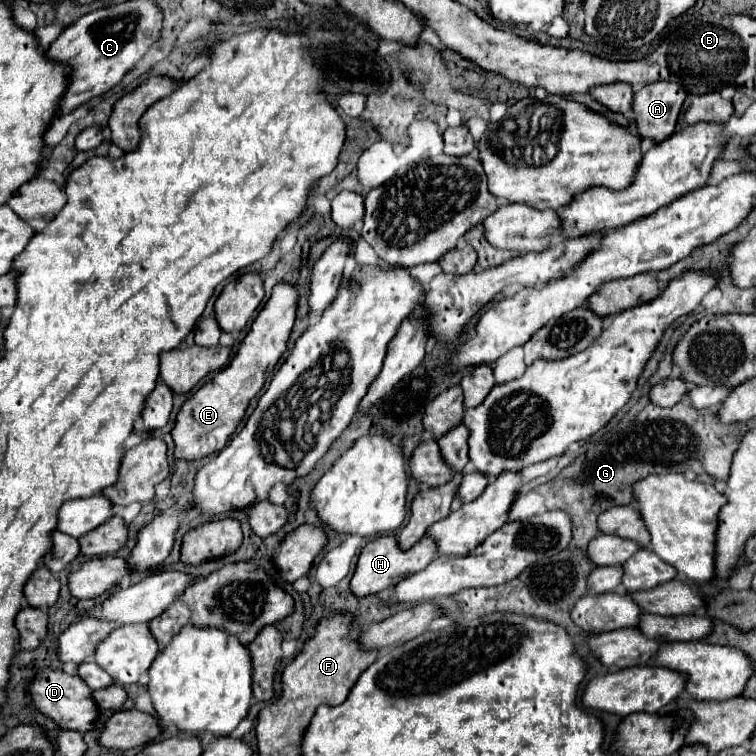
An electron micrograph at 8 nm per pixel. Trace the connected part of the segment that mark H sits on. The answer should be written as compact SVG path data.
M390 535L376 537L376 539L368 541L360 553L360 559L358 559L356 571L352 575L352 583L350 583L352 593L358 597L364 597L364 595L380 593L388 587L394 587L402 579L402 575L414 575L416 571L422 571L424 567L428 567L428 563L432 559L436 559L436 555L438 555L436 553L436 541L428 535L424 539L420 539L410 549L400 549L396 537L390 537Z

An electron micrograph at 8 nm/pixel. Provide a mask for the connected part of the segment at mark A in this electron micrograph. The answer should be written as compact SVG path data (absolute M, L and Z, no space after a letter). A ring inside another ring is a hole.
M650 83L634 93L634 123L642 139L660 143L676 131L676 121L686 99L684 87L678 83Z

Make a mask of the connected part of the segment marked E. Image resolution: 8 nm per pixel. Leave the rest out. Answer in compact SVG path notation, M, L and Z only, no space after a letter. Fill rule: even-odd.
M276 283L270 299L254 319L248 335L244 337L236 357L230 361L226 369L222 369L212 381L202 385L178 411L176 425L172 429L172 439L176 443L174 457L176 459L200 459L210 457L222 451L240 425L252 397L266 383L266 375L276 367L282 353L286 351L288 337L292 333L292 325L296 319L296 301L298 291L292 283Z

